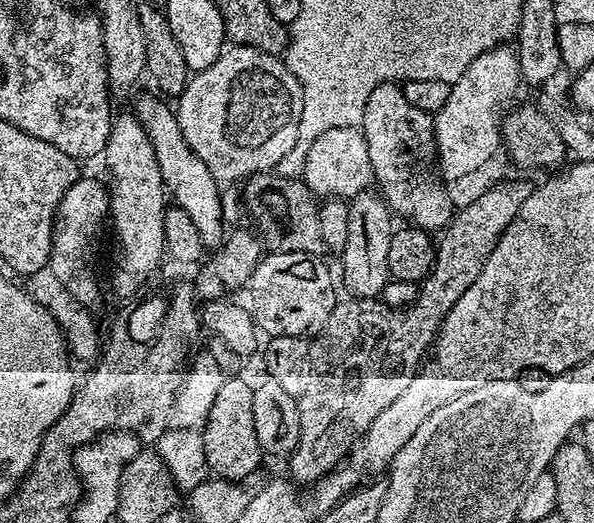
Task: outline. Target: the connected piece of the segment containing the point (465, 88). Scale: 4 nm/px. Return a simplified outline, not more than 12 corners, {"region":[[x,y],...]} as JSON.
{"region":[[508,45],[482,53],[434,116],[436,162],[464,179],[502,147],[521,86]]}

